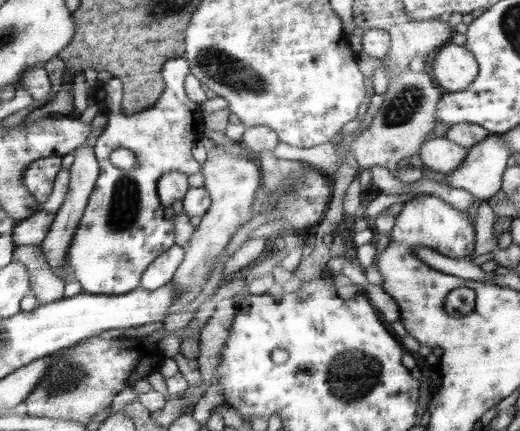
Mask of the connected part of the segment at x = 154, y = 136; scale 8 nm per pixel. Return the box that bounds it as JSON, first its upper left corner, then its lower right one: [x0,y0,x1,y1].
[66,56,205,295]

